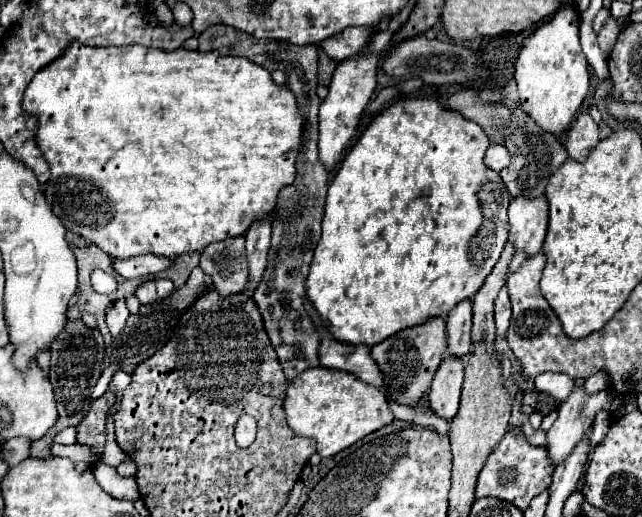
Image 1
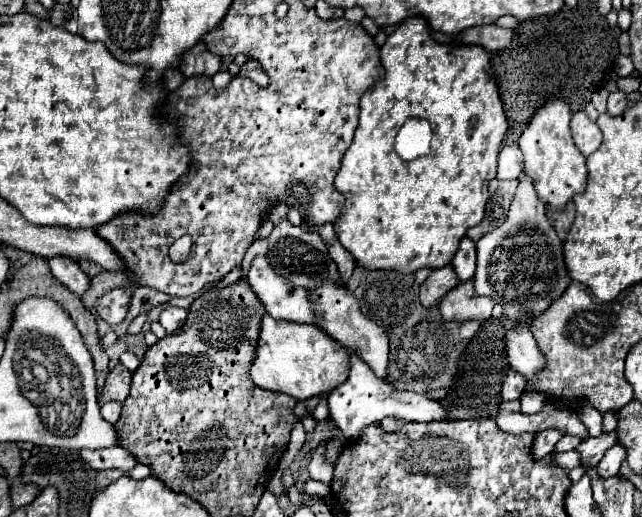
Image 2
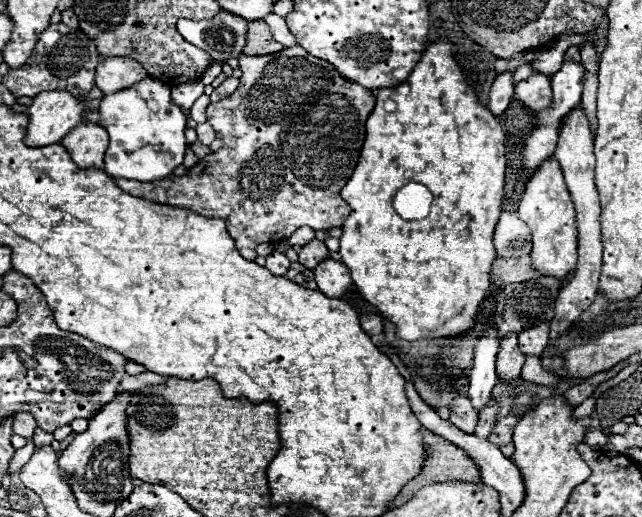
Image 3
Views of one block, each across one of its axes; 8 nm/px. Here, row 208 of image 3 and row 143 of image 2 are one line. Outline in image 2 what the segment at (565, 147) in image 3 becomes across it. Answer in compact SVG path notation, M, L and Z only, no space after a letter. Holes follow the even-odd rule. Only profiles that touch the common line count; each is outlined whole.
M580 110L572 116L572 136L574 136L574 144L578 146L578 150L584 156L590 156L602 144L602 132L600 132L598 124L592 122L584 114L584 110Z

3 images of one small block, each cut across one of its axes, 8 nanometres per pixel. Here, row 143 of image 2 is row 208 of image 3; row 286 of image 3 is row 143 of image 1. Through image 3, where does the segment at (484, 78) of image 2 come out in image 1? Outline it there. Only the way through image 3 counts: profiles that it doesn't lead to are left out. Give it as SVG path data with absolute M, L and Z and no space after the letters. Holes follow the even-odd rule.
M418 98L418 100L402 100L384 110L362 134L362 138L356 142L356 146L350 150L346 160L342 162L334 182L328 188L326 196L326 212L322 220L322 238L314 248L314 258L310 264L310 272L306 278L306 298L314 304L318 316L322 318L324 326L332 332L332 336L338 342L346 344L364 344L374 346L388 336L394 336L396 332L412 326L420 326L422 322L442 316L446 318L448 312L462 302L464 298L472 298L484 284L486 276L492 272L494 264L500 258L500 252L508 240L508 214L506 208L510 204L510 194L500 178L498 172L490 170L482 160L486 154L486 148L490 146L490 140L486 132L466 120L458 112L444 110L436 100L430 98Z

